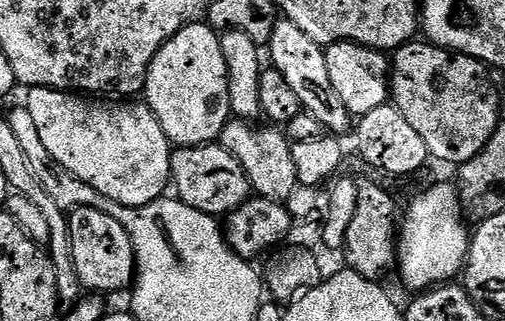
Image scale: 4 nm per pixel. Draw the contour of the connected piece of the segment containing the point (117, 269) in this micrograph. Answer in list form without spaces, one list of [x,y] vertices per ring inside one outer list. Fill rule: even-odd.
[[[92,207],[75,209],[69,214],[69,218],[72,235],[72,263],[76,263],[76,275],[80,275],[83,290],[94,295],[120,292],[126,285],[126,253],[128,257],[128,238],[124,227],[120,227],[120,223],[112,219],[112,215],[107,210]]]

